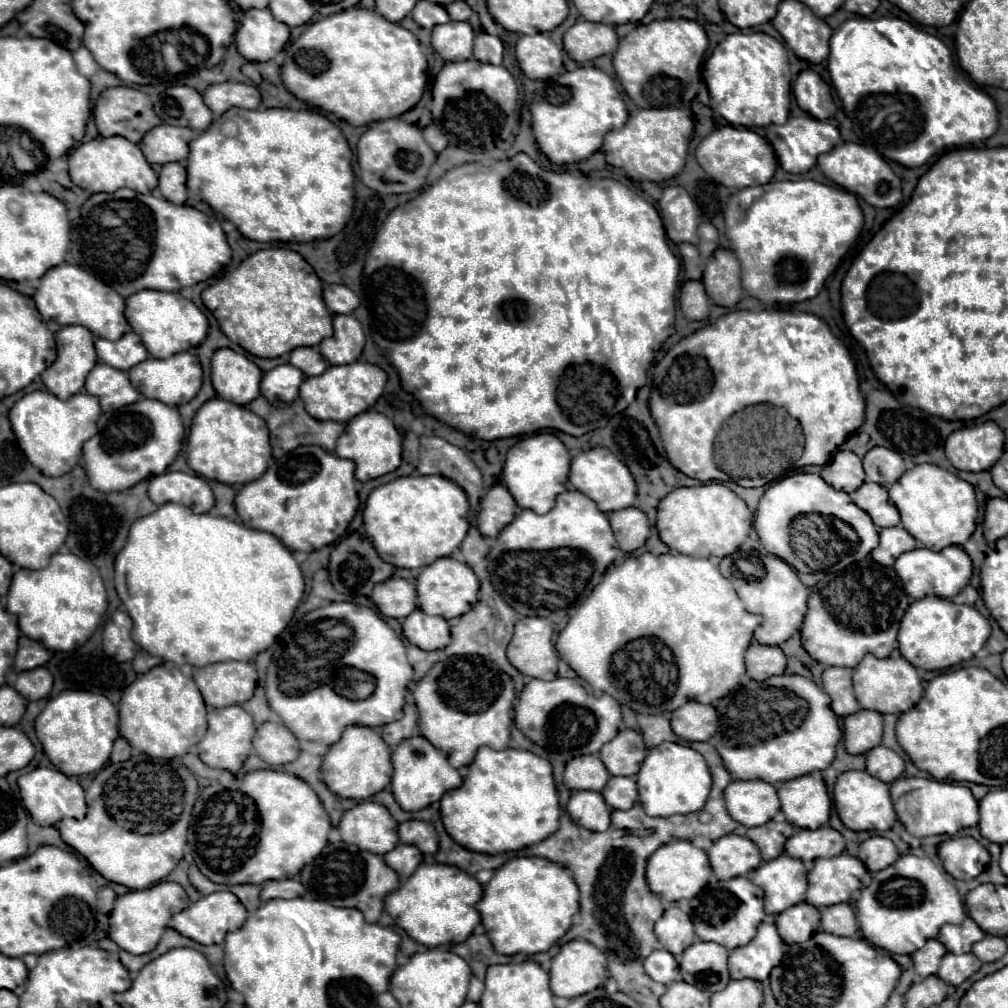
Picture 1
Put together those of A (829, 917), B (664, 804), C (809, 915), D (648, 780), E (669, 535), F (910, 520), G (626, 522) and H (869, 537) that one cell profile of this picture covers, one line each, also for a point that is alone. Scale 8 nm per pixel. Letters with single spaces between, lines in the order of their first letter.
A
B D
C
E
F
G
H

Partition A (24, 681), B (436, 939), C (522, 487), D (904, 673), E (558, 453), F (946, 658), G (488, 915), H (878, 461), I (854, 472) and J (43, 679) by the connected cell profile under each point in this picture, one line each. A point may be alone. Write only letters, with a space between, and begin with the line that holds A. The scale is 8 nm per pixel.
A J
B
C E
D
F
G
H
I

